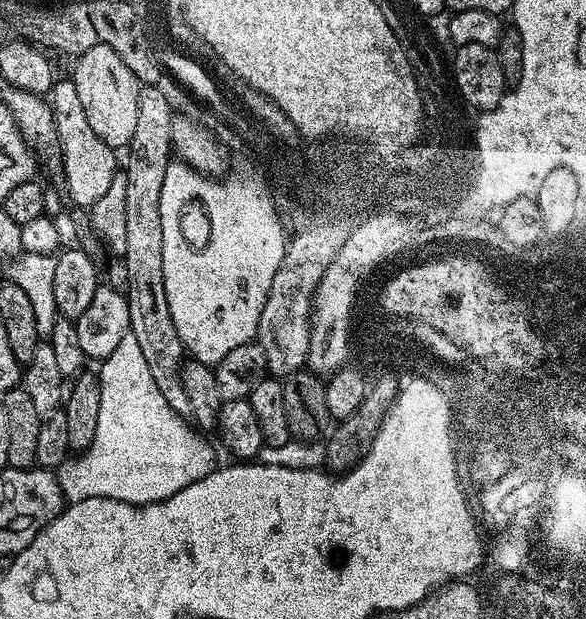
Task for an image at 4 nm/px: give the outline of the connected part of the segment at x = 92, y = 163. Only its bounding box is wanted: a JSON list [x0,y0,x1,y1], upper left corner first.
[46,77,118,208]

